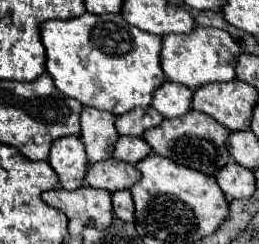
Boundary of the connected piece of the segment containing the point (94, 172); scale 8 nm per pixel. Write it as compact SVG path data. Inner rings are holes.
M109 158L105 162L87 166L85 184L91 188L105 188L109 192L117 192L117 190L131 188L133 184L137 184L139 178L141 172L133 164Z

